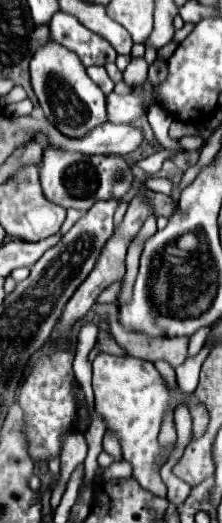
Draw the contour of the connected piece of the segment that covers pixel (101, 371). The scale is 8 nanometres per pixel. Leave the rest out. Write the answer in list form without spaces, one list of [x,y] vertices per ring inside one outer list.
[[[100,354],[94,358],[94,378],[92,388],[96,396],[96,414],[106,422],[106,430],[118,438],[122,446],[122,456],[132,464],[132,478],[140,486],[156,496],[166,498],[166,486],[156,470],[156,452],[160,454],[158,430],[162,414],[168,406],[176,408],[182,394],[180,390],[170,392],[152,362],[138,360],[132,356],[112,356]]]

